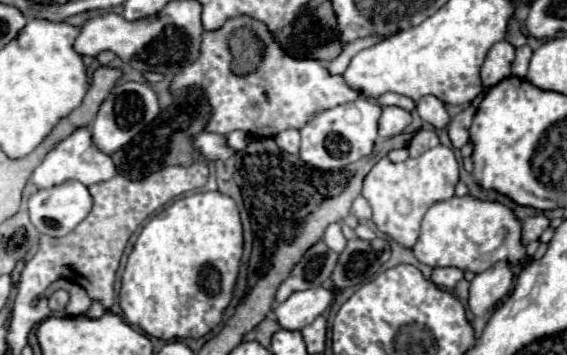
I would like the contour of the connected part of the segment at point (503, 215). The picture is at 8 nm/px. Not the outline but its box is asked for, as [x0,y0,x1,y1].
[412,195,526,273]

